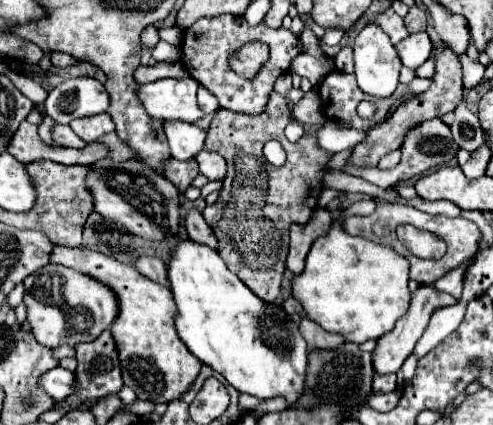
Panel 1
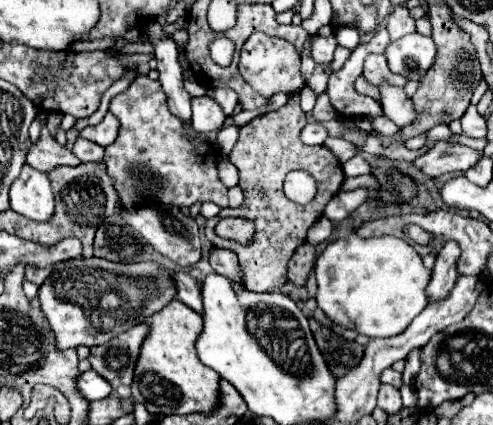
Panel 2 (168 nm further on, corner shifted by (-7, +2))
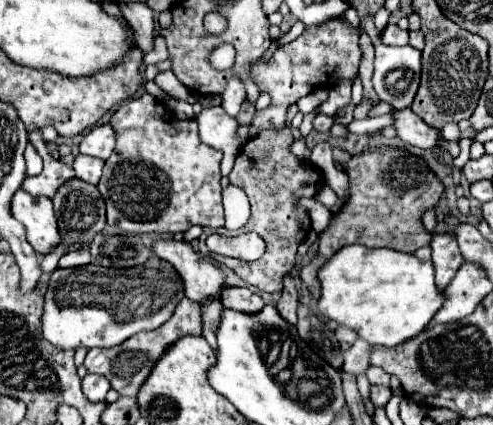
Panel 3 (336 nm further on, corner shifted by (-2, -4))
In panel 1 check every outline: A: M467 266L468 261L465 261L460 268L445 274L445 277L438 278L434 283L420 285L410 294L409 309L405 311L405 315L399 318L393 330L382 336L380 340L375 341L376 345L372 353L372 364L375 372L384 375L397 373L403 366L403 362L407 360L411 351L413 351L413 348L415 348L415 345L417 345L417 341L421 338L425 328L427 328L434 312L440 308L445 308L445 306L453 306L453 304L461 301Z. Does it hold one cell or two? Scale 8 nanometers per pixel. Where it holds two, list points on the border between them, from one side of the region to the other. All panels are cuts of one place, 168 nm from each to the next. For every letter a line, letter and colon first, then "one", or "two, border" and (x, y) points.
A: two, border (433, 285), (445, 290), (456, 302)

